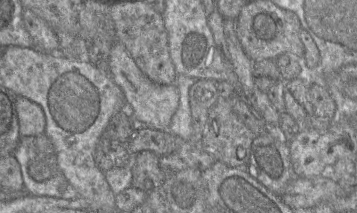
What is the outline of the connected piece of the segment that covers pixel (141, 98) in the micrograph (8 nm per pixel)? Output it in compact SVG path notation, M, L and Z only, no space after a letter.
M118 40L110 51L109 73L115 84L121 88L125 105L133 119L145 124L148 128L168 130L170 120L178 108L179 92L176 85L161 85L151 81L142 73L124 45Z

